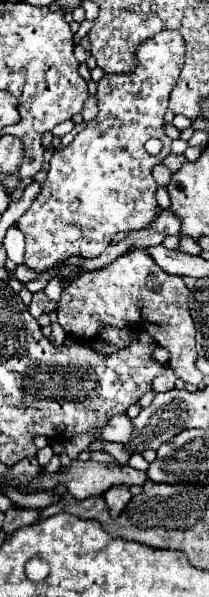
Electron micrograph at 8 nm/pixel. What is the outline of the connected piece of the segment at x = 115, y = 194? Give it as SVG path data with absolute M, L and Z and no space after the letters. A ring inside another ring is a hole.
M159 32L137 48L137 66L129 74L105 74L99 80L95 94L99 100L97 118L87 122L85 130L79 132L69 146L53 154L49 174L39 196L17 222L17 228L25 234L25 264L29 268L45 272L53 264L75 254L95 258L99 256L99 244L109 244L117 232L141 230L157 216L157 184L151 170L171 152L171 138L163 132L163 116L167 110L169 92L179 78L183 58L185 42L181 34ZM149 138L159 138L163 142L163 150L157 156L147 154L143 148Z

